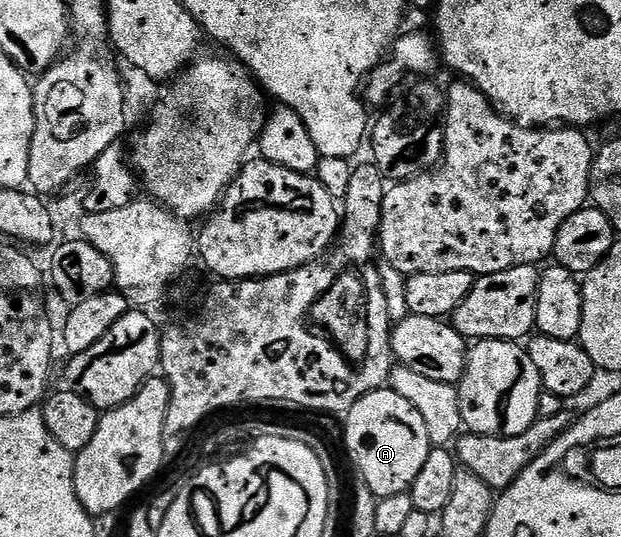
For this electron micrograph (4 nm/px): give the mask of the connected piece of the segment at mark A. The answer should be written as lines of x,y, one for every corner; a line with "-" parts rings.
385,386
358,398
343,420
344,444
352,455
353,466
360,471
373,497
409,491
434,447
430,434
426,434
422,414
418,414
418,410
414,410
414,406
410,406
402,394

